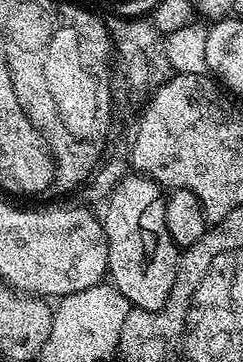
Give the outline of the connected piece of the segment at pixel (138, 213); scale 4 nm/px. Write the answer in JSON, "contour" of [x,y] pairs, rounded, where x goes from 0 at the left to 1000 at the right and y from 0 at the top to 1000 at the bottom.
{"contour":[[[519,483],[465,530],[444,536],[449,569],[424,586],[424,619],[449,685],[444,762],[469,798],[486,798],[556,854],[597,854],[613,865],[654,859],[704,815],[704,793],[728,768],[737,680],[704,660],[679,624],[679,558],[667,514],[613,489]]]}

